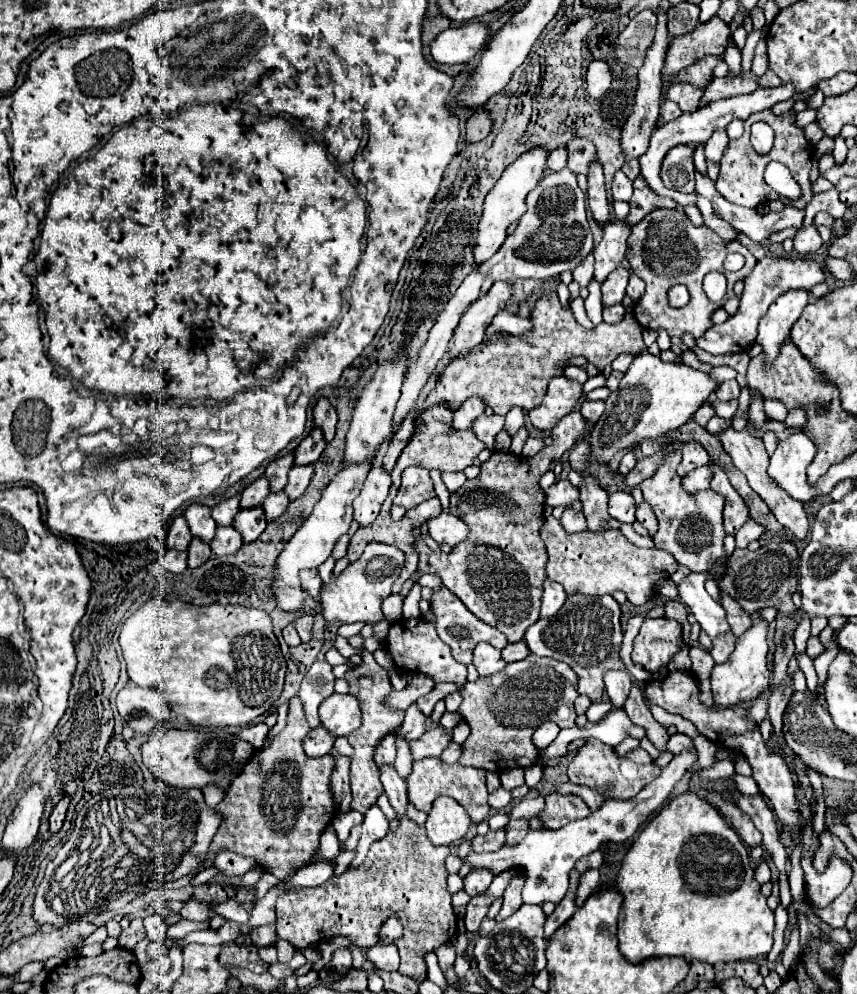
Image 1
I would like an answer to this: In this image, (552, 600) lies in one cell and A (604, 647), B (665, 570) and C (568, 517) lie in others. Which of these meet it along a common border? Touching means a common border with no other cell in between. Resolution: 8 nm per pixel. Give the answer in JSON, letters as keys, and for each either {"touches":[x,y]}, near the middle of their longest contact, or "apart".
{"A":{"touches":[557,611]},"B":{"touches":[557,583]},"C":"apart"}

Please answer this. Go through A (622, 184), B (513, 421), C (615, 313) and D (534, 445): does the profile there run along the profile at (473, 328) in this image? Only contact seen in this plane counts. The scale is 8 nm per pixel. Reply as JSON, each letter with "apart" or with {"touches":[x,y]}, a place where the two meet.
{"A":"apart","B":"apart","C":"apart","D":"apart"}

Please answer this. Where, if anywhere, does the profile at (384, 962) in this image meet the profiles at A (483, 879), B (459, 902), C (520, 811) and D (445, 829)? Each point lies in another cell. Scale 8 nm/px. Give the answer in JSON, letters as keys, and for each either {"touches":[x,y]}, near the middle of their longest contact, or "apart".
{"A":"apart","B":"apart","C":"apart","D":"apart"}

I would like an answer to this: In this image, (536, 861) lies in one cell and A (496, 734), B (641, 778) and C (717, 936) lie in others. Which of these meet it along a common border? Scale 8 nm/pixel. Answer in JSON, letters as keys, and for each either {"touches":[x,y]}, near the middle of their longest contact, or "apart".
{"A":"apart","B":{"touches":[638,791]},"C":{"touches":[640,827]}}

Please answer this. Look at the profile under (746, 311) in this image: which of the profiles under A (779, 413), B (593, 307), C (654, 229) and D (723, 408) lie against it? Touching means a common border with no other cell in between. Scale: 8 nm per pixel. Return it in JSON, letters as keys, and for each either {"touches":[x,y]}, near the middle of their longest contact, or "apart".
{"A":"apart","B":"apart","C":{"touches":[751,270]},"D":"apart"}

